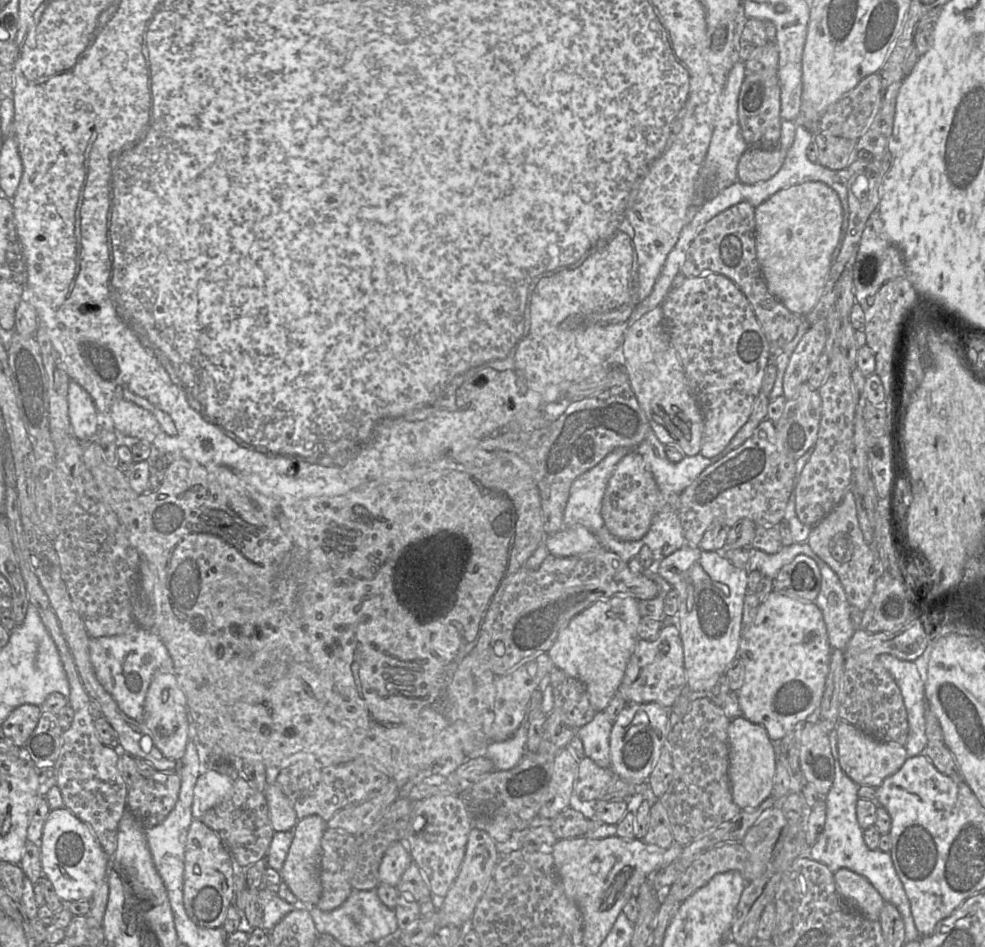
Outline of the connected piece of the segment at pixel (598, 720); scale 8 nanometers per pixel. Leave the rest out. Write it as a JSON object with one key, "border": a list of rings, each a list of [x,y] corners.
{"border":[[[596,712],[594,718],[575,734],[583,744],[585,756],[602,768],[611,767],[609,743],[612,727],[613,723],[604,712]]]}

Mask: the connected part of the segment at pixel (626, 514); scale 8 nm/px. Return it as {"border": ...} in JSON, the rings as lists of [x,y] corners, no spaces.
{"border":[[[635,449],[631,450],[616,466],[605,490],[601,506],[601,515],[606,528],[611,535],[619,540],[641,540],[649,531],[653,517],[664,505],[665,498],[662,495],[653,474],[646,465],[643,457]]]}

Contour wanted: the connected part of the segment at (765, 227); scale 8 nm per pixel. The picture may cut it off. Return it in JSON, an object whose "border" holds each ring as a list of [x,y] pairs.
{"border":[[[821,181],[782,189],[755,209],[756,253],[769,292],[788,310],[807,316],[819,301],[839,241],[843,209],[837,192]]]}

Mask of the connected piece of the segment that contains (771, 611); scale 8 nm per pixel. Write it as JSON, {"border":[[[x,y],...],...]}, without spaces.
{"border":[[[773,590],[759,604],[752,624],[742,629],[738,657],[745,668],[744,683],[736,691],[741,716],[764,726],[771,741],[781,741],[818,711],[829,672],[831,647],[822,612],[814,602],[792,599]]]}

